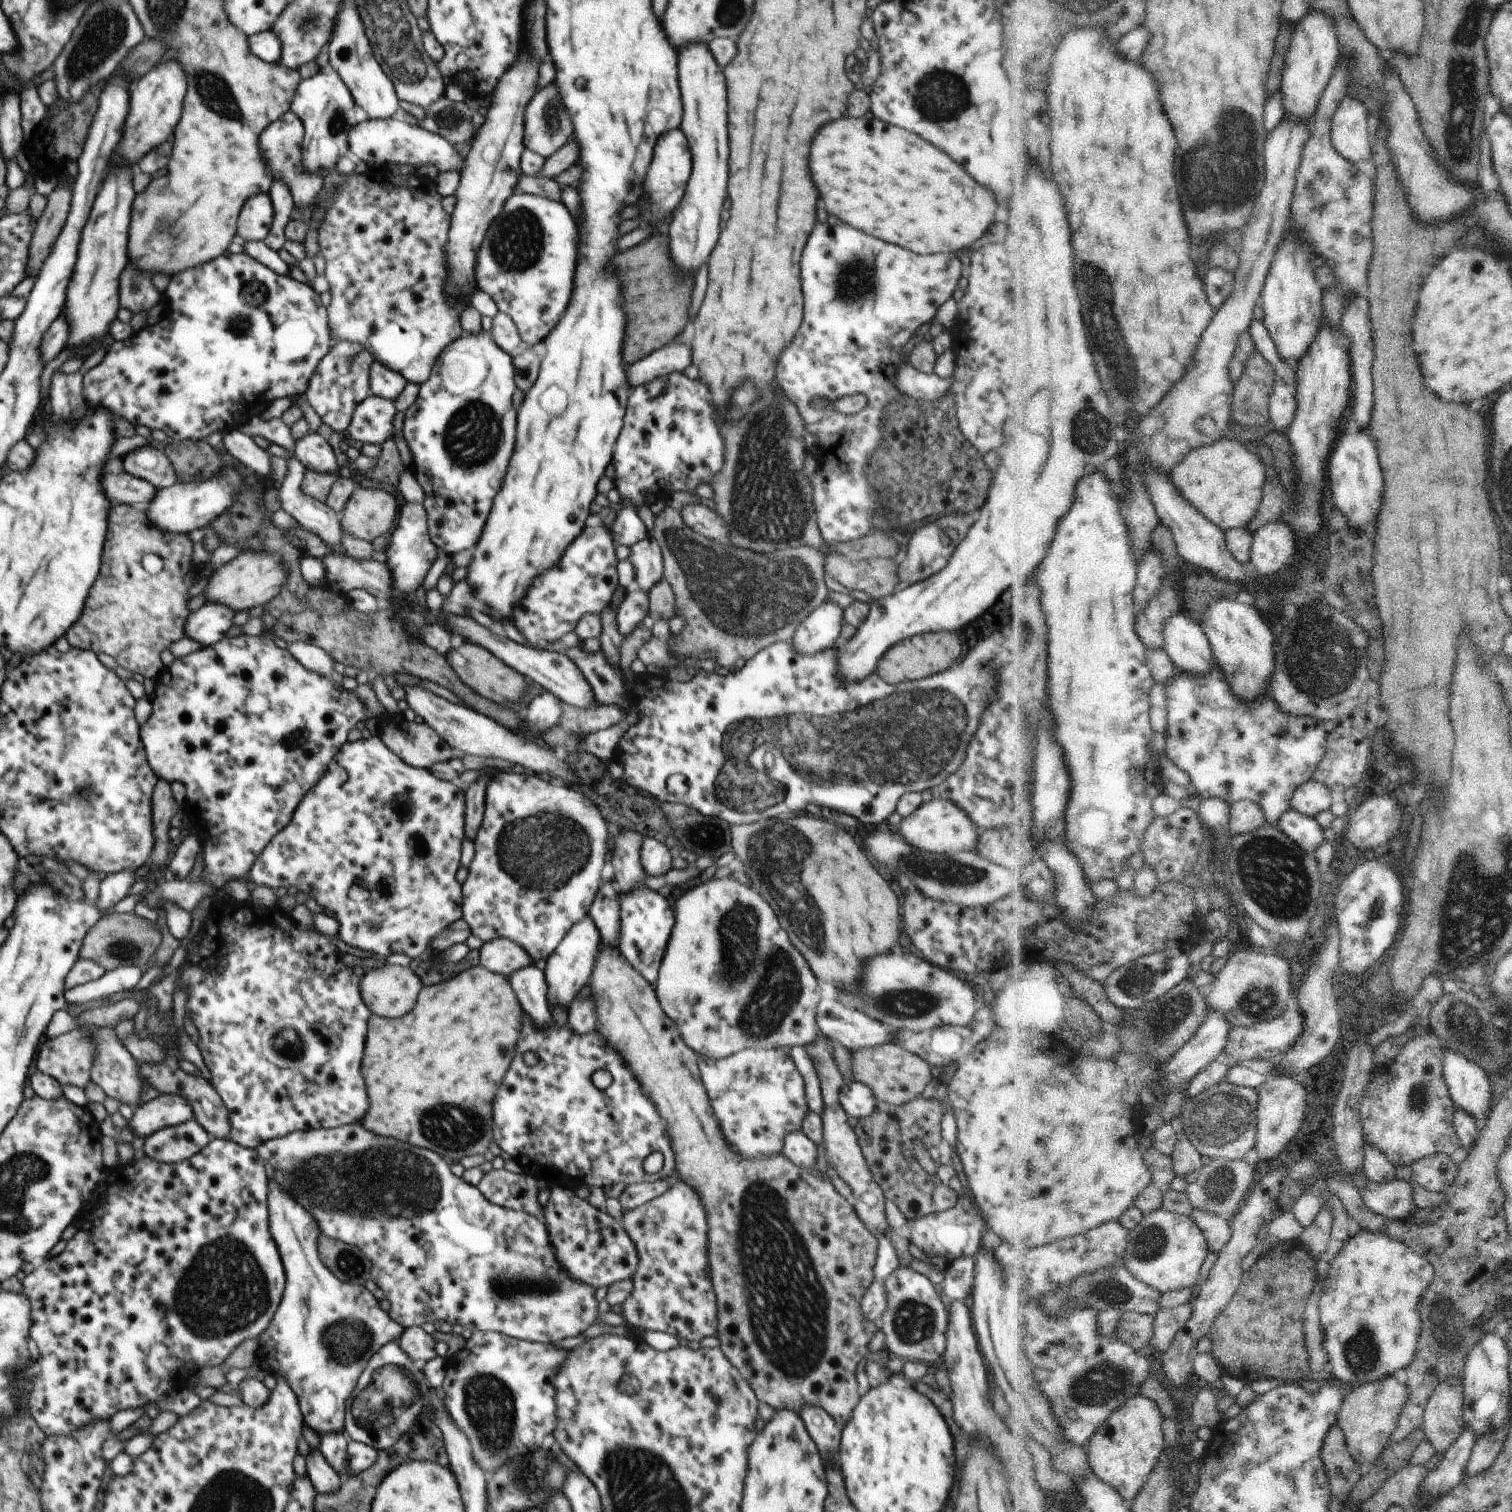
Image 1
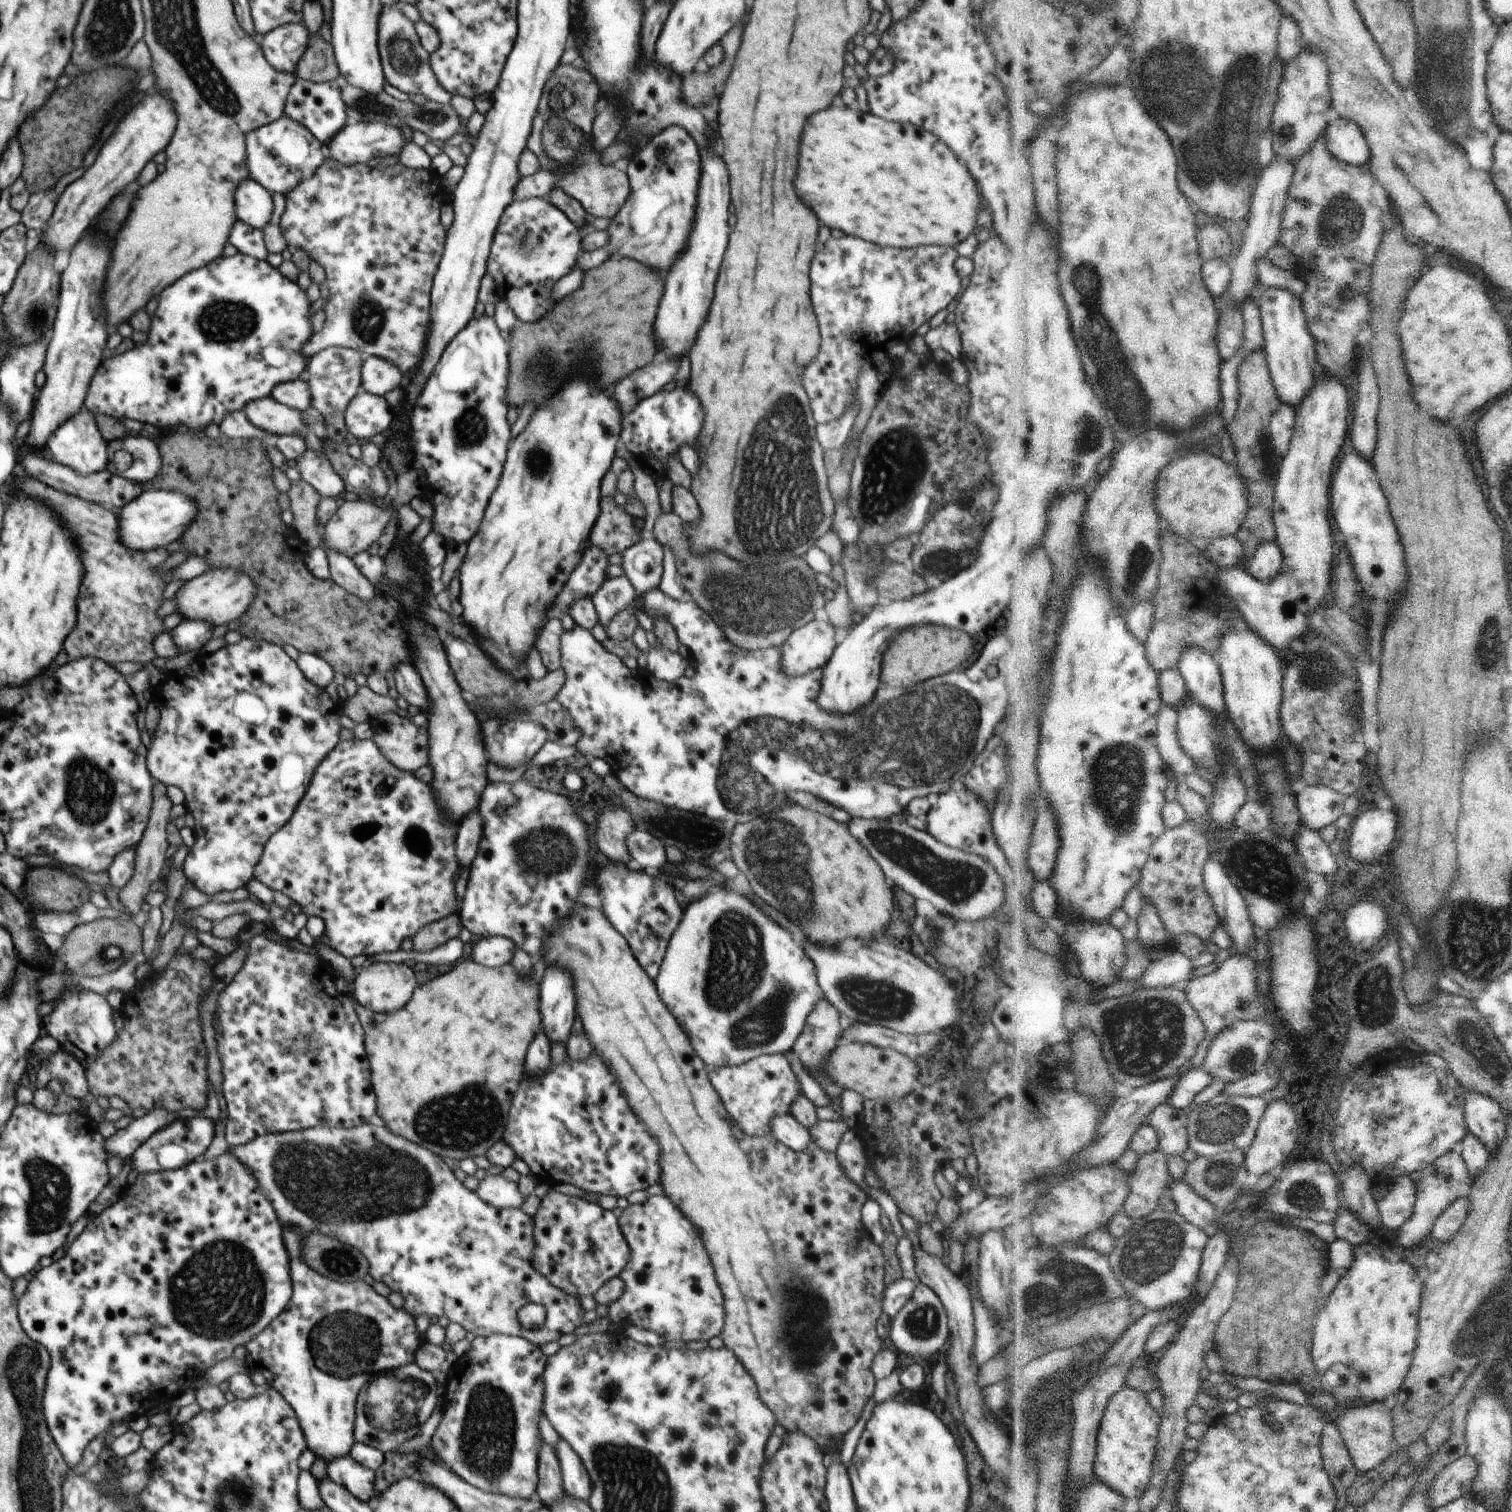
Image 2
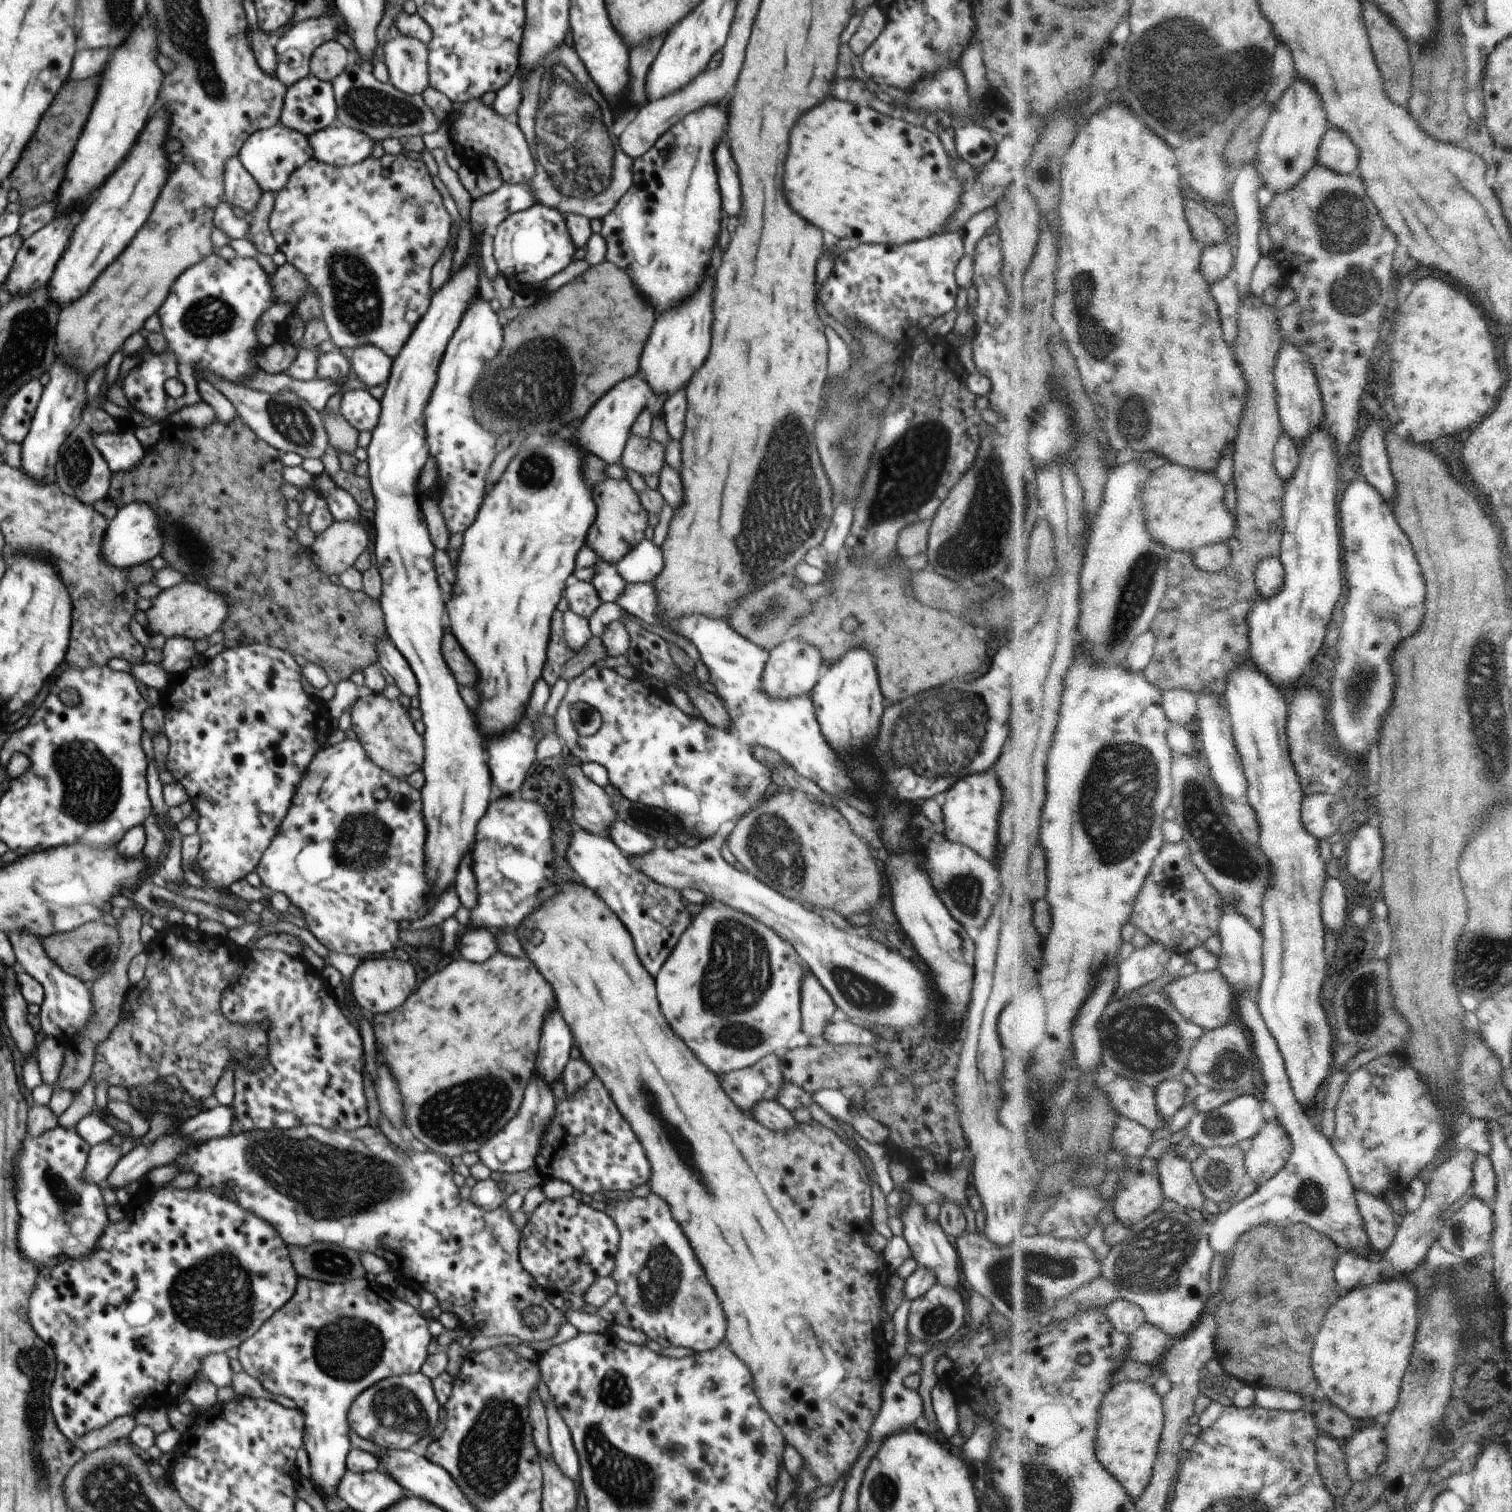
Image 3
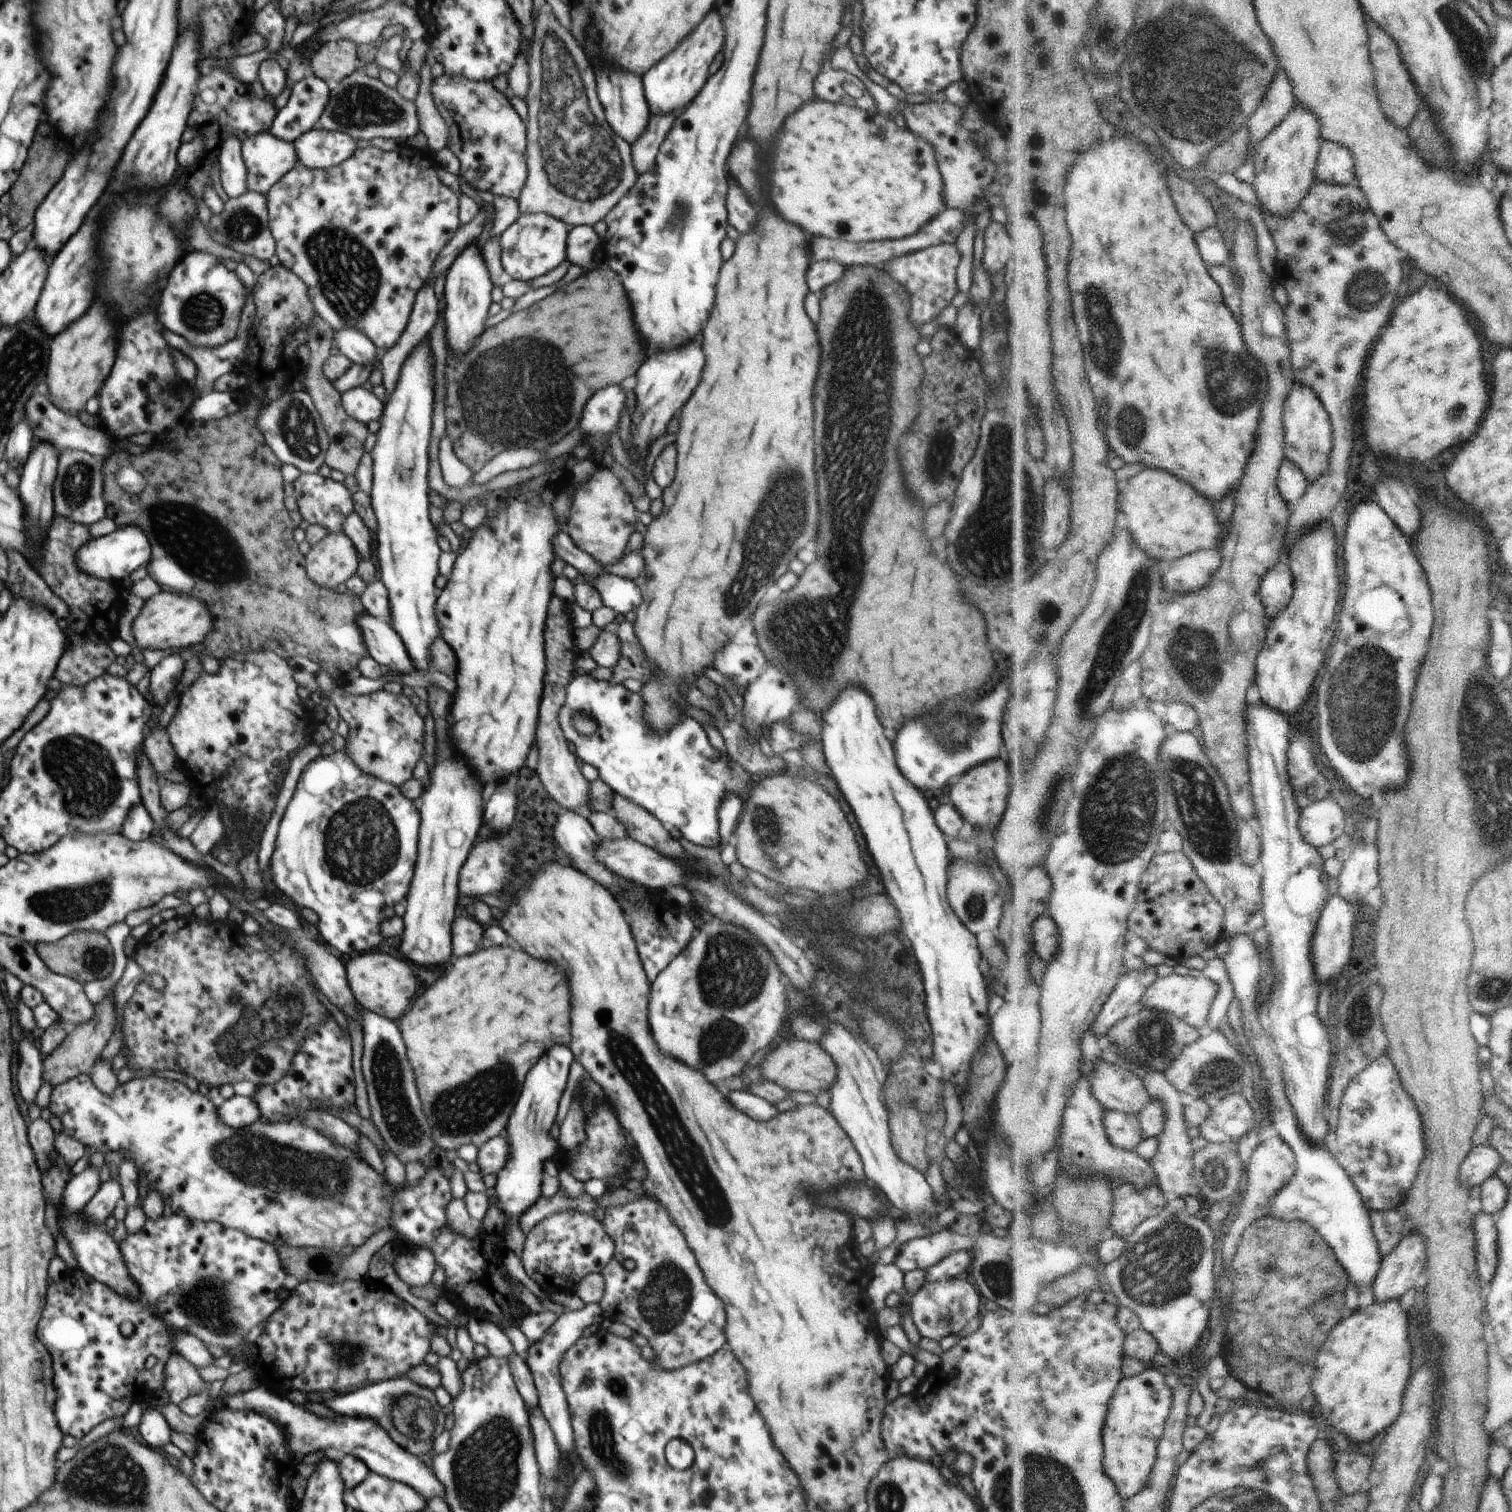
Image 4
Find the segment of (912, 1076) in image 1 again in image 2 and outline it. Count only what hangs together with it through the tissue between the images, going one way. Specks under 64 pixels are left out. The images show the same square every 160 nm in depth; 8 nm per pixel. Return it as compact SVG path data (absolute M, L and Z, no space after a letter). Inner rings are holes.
M842 1040L826 1056L823 1070L829 1080L835 1082L842 1090L855 1090L864 1099L900 1098L902 1100L918 1085L919 1066L909 1056L900 1054L894 1049L878 1048L868 1043Z

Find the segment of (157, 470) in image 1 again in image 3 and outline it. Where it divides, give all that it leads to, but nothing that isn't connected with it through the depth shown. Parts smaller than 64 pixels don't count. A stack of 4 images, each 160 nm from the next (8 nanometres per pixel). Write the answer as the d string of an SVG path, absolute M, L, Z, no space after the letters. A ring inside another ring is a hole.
M124 426L119 432L92 434L94 446L102 454L104 460L108 463L112 474L125 471L141 463L145 457L145 448L140 444L129 426Z

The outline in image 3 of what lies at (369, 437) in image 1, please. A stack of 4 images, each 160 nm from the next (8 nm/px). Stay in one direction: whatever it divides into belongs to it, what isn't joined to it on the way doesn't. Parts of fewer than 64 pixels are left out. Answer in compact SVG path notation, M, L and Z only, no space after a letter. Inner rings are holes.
M367 389L351 390L343 394L339 412L360 432L372 432L379 421L381 401L374 398Z

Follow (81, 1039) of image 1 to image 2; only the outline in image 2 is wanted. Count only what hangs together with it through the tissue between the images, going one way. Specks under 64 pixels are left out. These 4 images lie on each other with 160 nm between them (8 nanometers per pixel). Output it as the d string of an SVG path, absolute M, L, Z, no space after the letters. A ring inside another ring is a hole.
M58 1051L46 1064L42 1064L36 1080L36 1088L46 1088L48 1082L57 1078L68 1095L83 1100L89 1092L86 1067L70 1053Z

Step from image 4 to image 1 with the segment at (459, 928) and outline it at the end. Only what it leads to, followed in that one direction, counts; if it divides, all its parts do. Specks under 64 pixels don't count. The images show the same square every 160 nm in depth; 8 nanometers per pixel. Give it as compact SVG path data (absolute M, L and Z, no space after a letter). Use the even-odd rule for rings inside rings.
M504 937L483 943L479 949L480 965L490 972L510 976L519 968L534 964L531 956L519 944Z

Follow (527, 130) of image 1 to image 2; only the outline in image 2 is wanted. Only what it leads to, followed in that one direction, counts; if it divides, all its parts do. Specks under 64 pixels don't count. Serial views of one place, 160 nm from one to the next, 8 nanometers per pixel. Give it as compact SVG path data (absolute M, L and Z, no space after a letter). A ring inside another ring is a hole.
M560 64L548 77L542 91L536 116L534 116L533 127L527 140L527 148L538 157L540 169L545 171L555 170L556 176L558 176L558 184L554 188L560 188L568 196L578 198L578 202L584 207L590 218L610 220L614 218L614 215L626 202L631 188L628 184L629 176L626 176L626 172L618 170L616 166L602 164L600 150L590 146L590 140L592 140L590 132L592 132L592 122L596 118L596 102L598 102L598 98L596 100L584 100L584 98L596 96L596 94L598 94L598 88L594 86L594 80L592 80L592 76L586 74L586 70L580 70L580 68L572 66L572 64Z

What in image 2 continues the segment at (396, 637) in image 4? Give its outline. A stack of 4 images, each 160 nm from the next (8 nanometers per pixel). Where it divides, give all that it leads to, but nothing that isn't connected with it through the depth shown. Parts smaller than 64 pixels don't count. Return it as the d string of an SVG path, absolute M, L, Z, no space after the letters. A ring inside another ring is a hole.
M412 662L398 663L394 668L394 678L399 696L403 696L408 704L418 706L420 712L427 713L429 698L422 677Z

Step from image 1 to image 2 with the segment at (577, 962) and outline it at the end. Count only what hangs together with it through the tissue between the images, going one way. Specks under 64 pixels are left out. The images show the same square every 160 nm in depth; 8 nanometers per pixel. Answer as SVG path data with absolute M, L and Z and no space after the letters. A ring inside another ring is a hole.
M548 967L540 986L542 1030L551 1042L564 1042L574 1026L574 990L568 972Z

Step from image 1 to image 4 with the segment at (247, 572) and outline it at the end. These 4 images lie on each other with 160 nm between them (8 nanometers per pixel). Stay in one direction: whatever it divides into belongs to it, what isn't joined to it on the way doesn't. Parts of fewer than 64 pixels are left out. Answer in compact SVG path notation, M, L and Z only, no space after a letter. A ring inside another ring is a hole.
M164 589L145 600L140 613L132 623L132 636L137 642L138 649L178 650L196 646L204 642L211 631L212 617L207 606L196 597L183 593L171 593Z

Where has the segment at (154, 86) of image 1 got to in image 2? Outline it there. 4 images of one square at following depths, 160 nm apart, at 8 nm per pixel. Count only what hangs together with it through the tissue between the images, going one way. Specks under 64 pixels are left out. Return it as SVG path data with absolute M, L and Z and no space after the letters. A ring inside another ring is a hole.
M158 94L144 96L142 102L134 106L128 112L128 116L116 126L116 132L104 142L94 164L76 182L72 182L70 178L61 187L54 212L39 233L41 242L52 253L62 250L70 252L74 244L80 240L80 236L94 222L94 218L98 218L98 214L106 208L106 204L138 178L148 160L152 160L160 150L168 146L174 128L176 128L176 118L172 104Z

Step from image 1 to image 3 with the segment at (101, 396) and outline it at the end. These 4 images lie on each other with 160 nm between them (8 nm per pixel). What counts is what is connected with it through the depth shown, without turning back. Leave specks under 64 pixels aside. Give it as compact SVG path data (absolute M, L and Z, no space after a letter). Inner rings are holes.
M213 252L180 274L172 284L168 302L164 300L158 316L169 351L144 360L124 380L124 394L130 404L150 422L160 422L181 408L202 402L197 384L204 371L212 371L217 379L242 385L258 369L255 354L264 347L258 343L254 324L273 304L273 290L267 272L250 257L236 256L226 260ZM168 378L176 378L185 386L181 397L171 398L164 389Z

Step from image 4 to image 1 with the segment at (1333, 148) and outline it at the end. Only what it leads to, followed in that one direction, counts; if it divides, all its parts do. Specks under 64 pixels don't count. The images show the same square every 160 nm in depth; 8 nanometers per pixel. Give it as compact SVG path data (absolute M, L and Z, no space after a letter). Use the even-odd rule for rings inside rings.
M1351 90L1336 113L1332 129L1333 143L1348 160L1360 163L1372 158L1368 118L1366 102L1352 98Z

